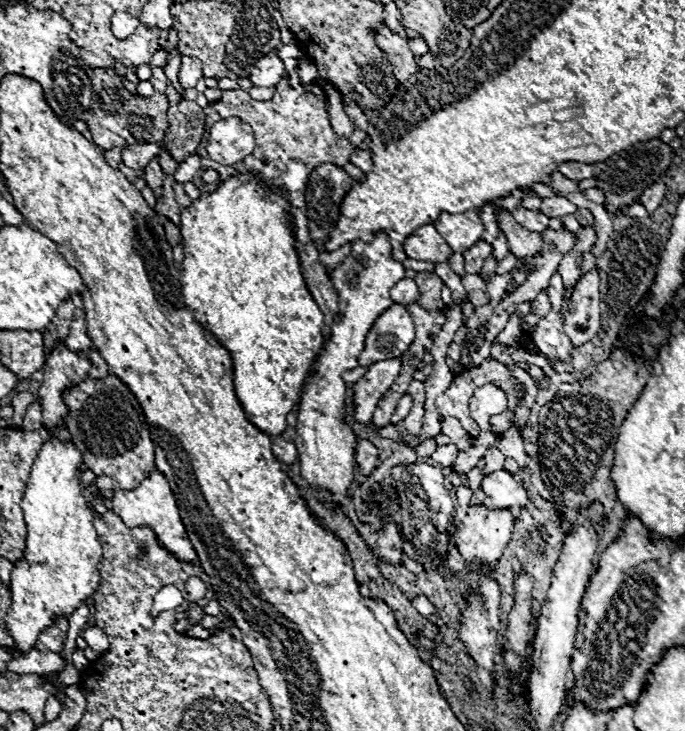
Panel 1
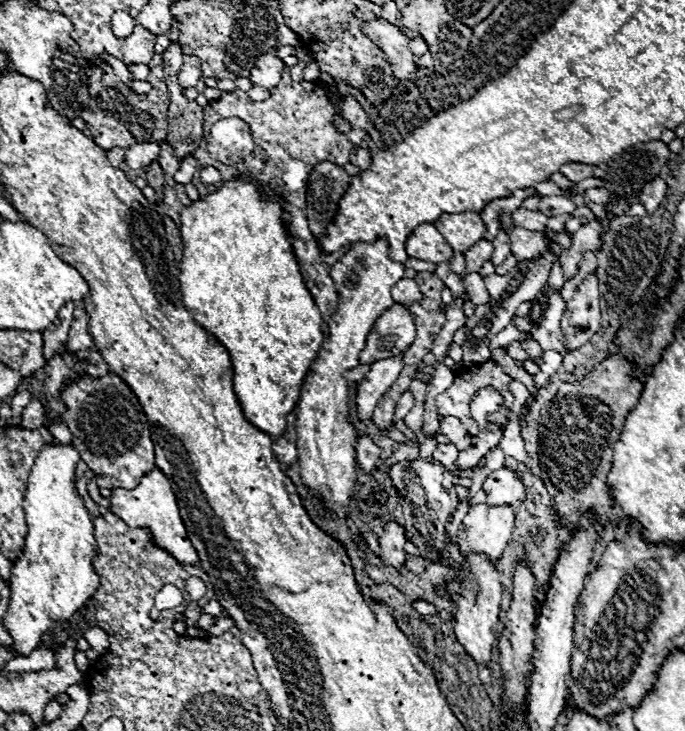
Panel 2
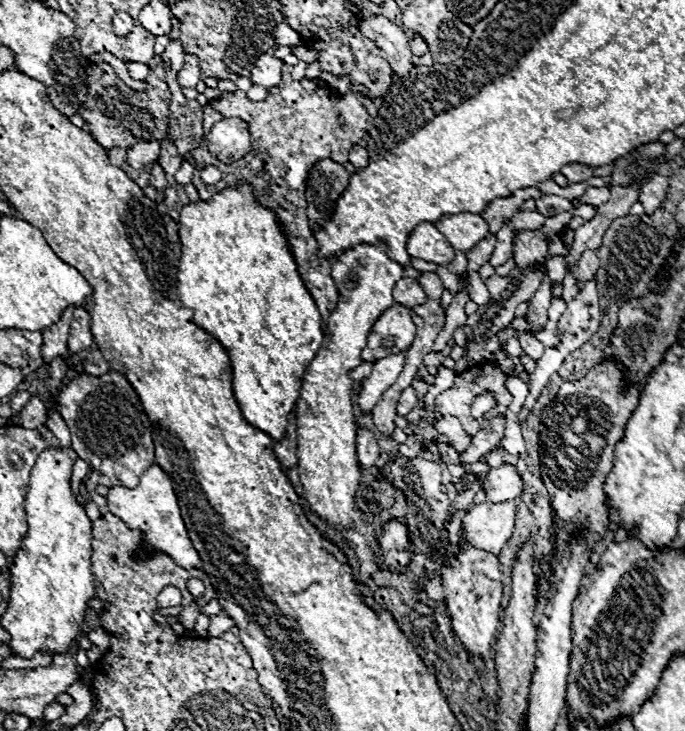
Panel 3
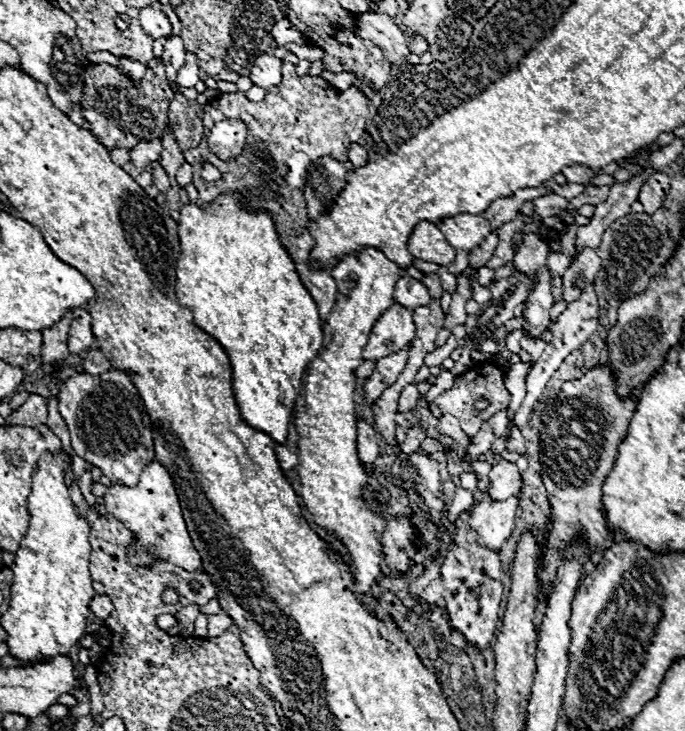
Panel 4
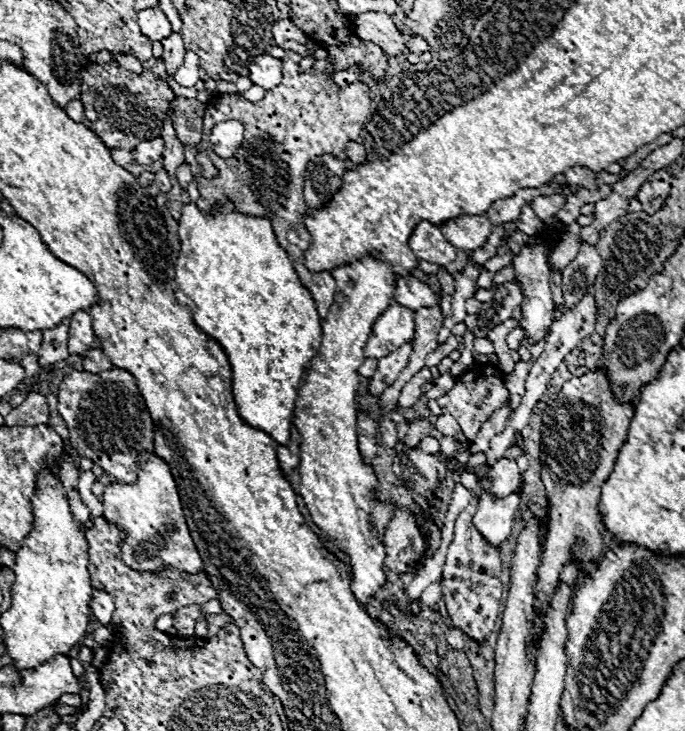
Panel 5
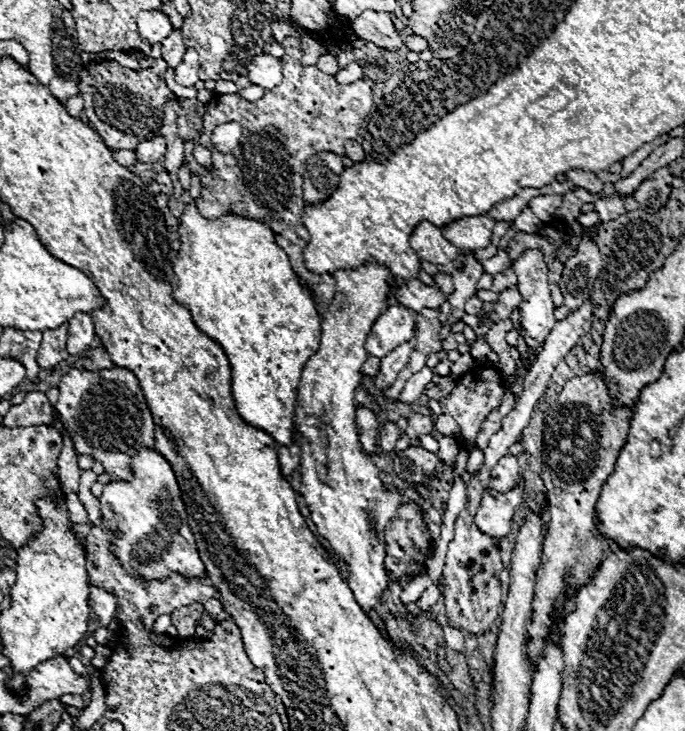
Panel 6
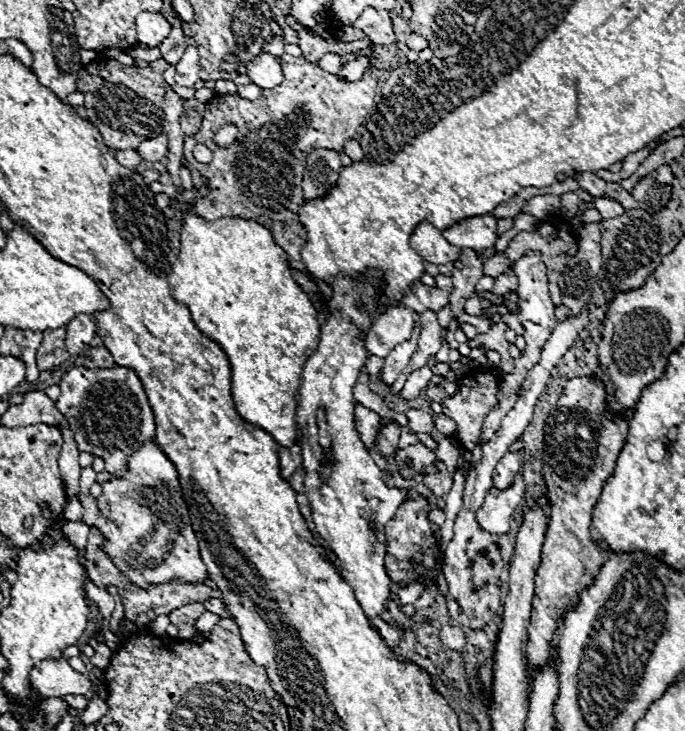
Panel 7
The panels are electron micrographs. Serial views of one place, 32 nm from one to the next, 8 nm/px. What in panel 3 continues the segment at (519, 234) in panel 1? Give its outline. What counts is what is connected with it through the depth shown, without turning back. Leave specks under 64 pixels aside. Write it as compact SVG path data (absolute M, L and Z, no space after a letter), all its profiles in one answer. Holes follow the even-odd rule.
M520 230L514 236L514 262L518 268L540 266L548 256L548 242L540 230Z

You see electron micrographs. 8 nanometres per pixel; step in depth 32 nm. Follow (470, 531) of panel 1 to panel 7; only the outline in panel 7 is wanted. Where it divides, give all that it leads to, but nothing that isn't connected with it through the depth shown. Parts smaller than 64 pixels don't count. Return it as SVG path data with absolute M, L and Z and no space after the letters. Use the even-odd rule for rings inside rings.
M518 474L506 490L490 488L484 504L476 512L478 524L490 534L506 534L510 530L510 520L516 506L520 506L520 502L524 500L524 492L526 486L522 474Z

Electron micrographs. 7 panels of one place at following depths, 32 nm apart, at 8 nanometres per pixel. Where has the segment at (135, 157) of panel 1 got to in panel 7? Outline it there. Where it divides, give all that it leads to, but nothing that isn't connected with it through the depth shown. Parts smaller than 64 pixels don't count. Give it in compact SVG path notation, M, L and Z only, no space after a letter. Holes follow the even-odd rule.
M160 134L156 138L150 138L150 140L144 140L136 152L142 156L142 160L146 162L162 162L168 154L168 136L166 134Z

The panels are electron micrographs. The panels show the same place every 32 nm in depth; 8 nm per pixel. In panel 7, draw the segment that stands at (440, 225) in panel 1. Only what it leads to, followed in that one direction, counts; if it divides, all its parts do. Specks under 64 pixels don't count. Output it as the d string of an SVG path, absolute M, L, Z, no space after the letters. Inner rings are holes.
M474 216L470 220L460 220L454 228L446 228L442 236L458 246L458 248L472 248L476 252L492 248L496 242L496 224L494 216Z

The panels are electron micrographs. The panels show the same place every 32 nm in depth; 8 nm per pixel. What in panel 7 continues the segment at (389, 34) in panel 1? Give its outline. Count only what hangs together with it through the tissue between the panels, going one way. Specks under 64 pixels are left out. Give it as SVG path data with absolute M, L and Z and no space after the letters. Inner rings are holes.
M366 8L362 16L352 24L354 28L360 28L366 32L366 38L370 38L374 44L392 44L398 42L392 20L388 16L388 10L376 10L376 8Z

